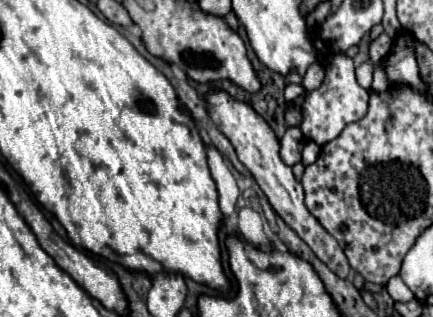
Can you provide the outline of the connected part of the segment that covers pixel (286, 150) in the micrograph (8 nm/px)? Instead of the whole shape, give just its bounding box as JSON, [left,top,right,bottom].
[280,128,304,166]

